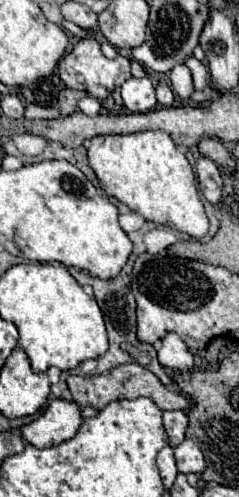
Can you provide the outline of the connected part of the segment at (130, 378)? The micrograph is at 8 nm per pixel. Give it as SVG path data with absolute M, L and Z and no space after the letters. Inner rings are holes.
M130 363L130 365L120 365L104 375L86 375L86 377L80 377L80 375L70 375L66 379L68 383L68 389L72 393L72 399L74 403L78 403L80 407L94 407L96 411L104 409L108 403L116 401L116 399L136 399L136 397L148 397L152 399L160 409L188 409L190 407L190 401L180 395L180 393L172 393L168 391L154 373L150 373L146 367L138 365L138 363Z

